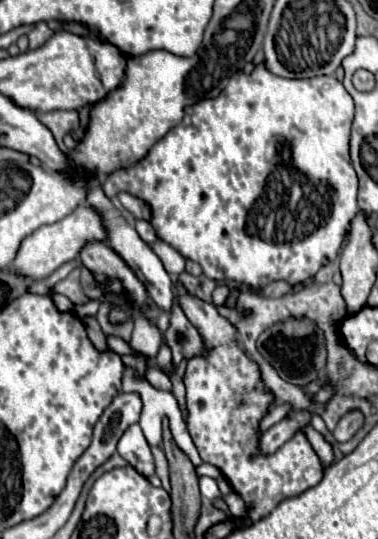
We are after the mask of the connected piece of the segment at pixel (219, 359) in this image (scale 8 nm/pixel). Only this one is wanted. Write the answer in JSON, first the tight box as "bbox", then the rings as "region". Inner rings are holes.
{"bbox":[176,284,324,522],"region":[[[180,284],[176,296],[188,320],[198,328],[208,350],[204,356],[194,356],[186,364],[184,386],[188,416],[184,424],[202,462],[208,462],[222,472],[234,492],[244,500],[250,520],[256,522],[268,516],[282,500],[316,486],[322,480],[324,468],[304,432],[296,432],[292,440],[274,454],[262,454],[260,420],[266,416],[274,396],[266,390],[258,364],[240,348],[234,324],[220,316],[212,304],[190,296]]]}

